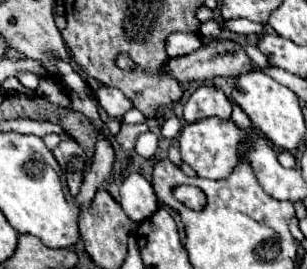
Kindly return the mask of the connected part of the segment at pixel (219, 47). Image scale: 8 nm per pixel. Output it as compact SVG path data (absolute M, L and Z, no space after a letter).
M213 39L201 49L167 61L165 73L171 73L181 83L207 81L213 77L239 77L255 69L255 63L245 53L241 43L229 39Z

